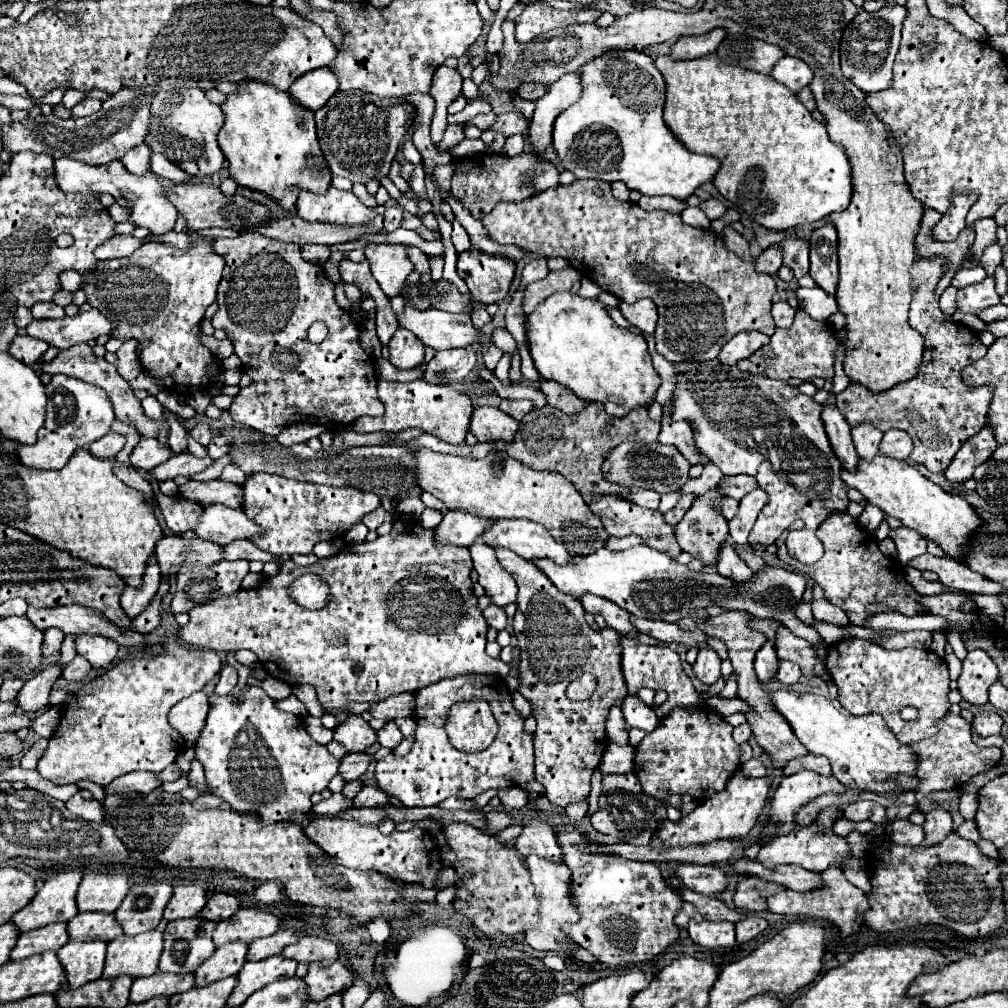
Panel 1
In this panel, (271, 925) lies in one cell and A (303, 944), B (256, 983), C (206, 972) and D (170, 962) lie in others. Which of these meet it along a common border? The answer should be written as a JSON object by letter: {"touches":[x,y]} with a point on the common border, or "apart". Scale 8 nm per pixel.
{"A":"apart","B":"apart","C":{"touches":[231,942]},"D":{"touches":[211,936]}}

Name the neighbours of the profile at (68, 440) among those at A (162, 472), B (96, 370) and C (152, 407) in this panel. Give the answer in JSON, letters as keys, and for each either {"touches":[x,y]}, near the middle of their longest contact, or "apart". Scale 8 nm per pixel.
{"A":"apart","B":{"touches":[93,385]},"C":"apart"}

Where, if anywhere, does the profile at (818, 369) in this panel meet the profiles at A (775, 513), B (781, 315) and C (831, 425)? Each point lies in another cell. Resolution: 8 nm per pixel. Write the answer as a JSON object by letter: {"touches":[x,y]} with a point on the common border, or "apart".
{"A":{"touches":[775,378]},"B":{"touches":[791,322]},"C":"apart"}

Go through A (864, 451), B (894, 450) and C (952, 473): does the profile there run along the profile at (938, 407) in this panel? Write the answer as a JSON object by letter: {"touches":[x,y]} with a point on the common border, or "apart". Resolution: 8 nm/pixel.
{"A":{"touches":[871,425]},"B":{"touches":[906,434]},"C":{"touches":[962,445]}}

